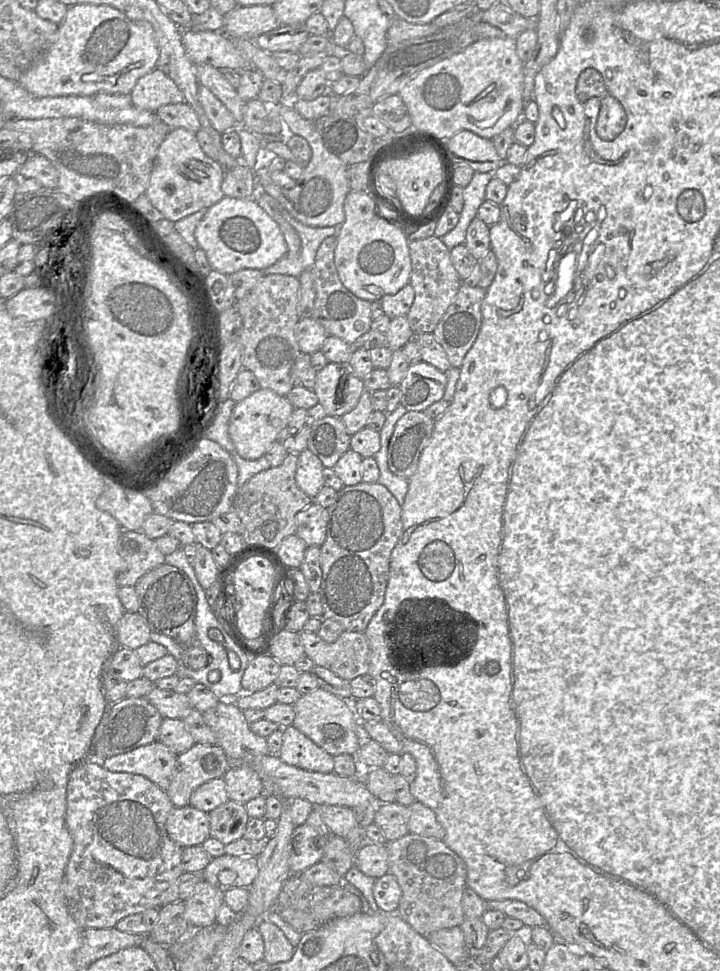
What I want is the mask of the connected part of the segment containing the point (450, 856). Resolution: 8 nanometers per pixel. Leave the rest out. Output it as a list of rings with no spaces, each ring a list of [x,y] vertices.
[[[408,833],[389,842],[388,873],[395,876],[402,891],[397,914],[422,936],[460,926],[465,920],[462,898],[467,888],[467,867],[443,840]]]

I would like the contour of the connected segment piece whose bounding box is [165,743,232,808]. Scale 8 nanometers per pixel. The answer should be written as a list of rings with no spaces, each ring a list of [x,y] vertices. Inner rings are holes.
[[[195,743],[177,756],[174,774],[165,792],[174,807],[190,806],[192,793],[202,784],[224,777],[231,763],[219,745]]]

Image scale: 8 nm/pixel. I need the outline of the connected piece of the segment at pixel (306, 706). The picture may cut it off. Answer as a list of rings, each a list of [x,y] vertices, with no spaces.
[[[318,687],[308,694],[301,695],[293,706],[295,709],[293,726],[295,728],[332,756],[348,754],[357,758],[364,739],[361,723],[354,713],[352,702]]]

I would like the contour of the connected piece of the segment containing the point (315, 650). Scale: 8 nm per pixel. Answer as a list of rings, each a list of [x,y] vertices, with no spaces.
[[[302,631],[304,653],[316,666],[351,681],[369,672],[369,645],[364,632],[344,631],[336,641],[327,643],[317,633]]]

